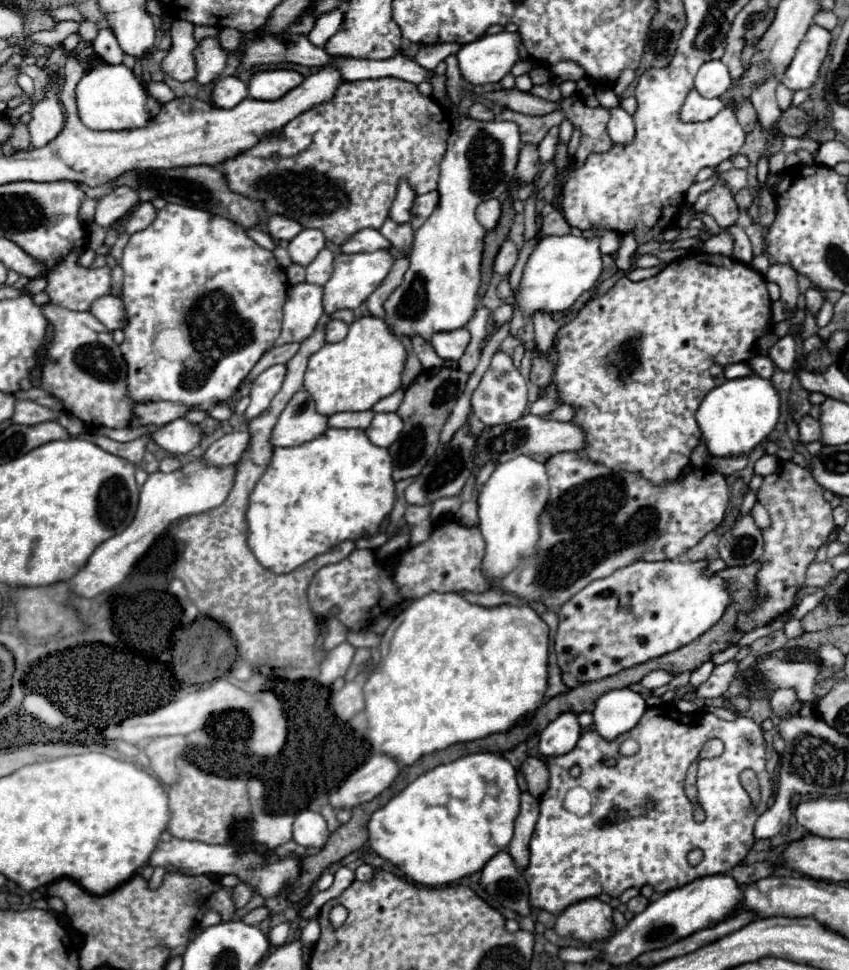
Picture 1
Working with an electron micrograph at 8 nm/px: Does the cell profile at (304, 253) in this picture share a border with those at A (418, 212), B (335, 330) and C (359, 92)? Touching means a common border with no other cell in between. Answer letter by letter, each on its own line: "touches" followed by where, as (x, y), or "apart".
A: apart
B: apart
C: touches (320, 231)

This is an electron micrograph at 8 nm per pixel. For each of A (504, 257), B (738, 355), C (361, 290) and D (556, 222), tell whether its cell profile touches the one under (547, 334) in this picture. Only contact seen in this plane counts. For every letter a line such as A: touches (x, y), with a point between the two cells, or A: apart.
A: apart
B: touches (550, 348)
C: apart
D: apart

